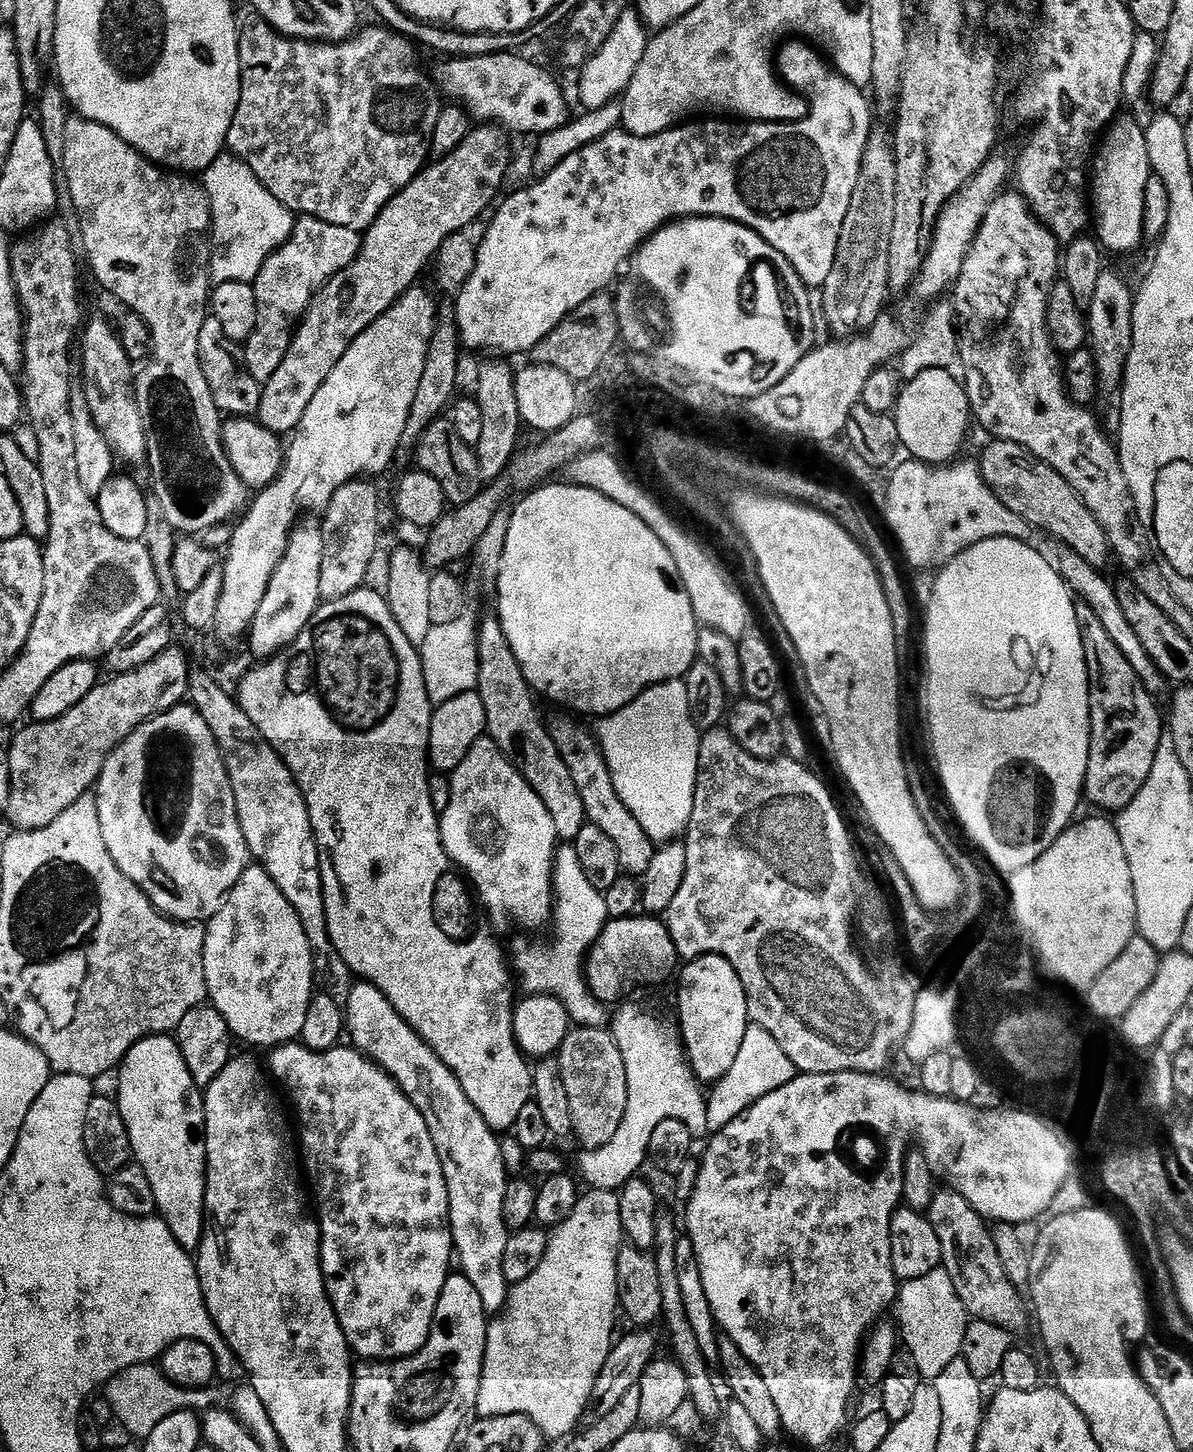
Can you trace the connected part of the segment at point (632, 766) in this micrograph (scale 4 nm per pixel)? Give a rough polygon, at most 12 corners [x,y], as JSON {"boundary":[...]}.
{"boundary":[[683,679],[594,728],[657,846],[688,830],[702,732]]}

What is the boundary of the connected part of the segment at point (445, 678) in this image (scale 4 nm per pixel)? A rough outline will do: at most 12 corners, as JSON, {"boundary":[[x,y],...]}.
{"boundary":[[478,620],[433,624],[418,645],[433,706],[477,691]]}

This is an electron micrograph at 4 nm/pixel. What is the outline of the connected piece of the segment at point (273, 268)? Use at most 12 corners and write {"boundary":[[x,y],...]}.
{"boundary":[[300,216],[254,282],[243,345],[266,385],[312,300],[360,256],[361,233]]}

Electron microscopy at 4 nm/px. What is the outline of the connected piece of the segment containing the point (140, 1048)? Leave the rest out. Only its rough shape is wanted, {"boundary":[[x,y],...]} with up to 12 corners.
{"boundary":[[175,1039],[139,1040],[118,1103],[155,1211],[204,1237],[204,1093]]}

